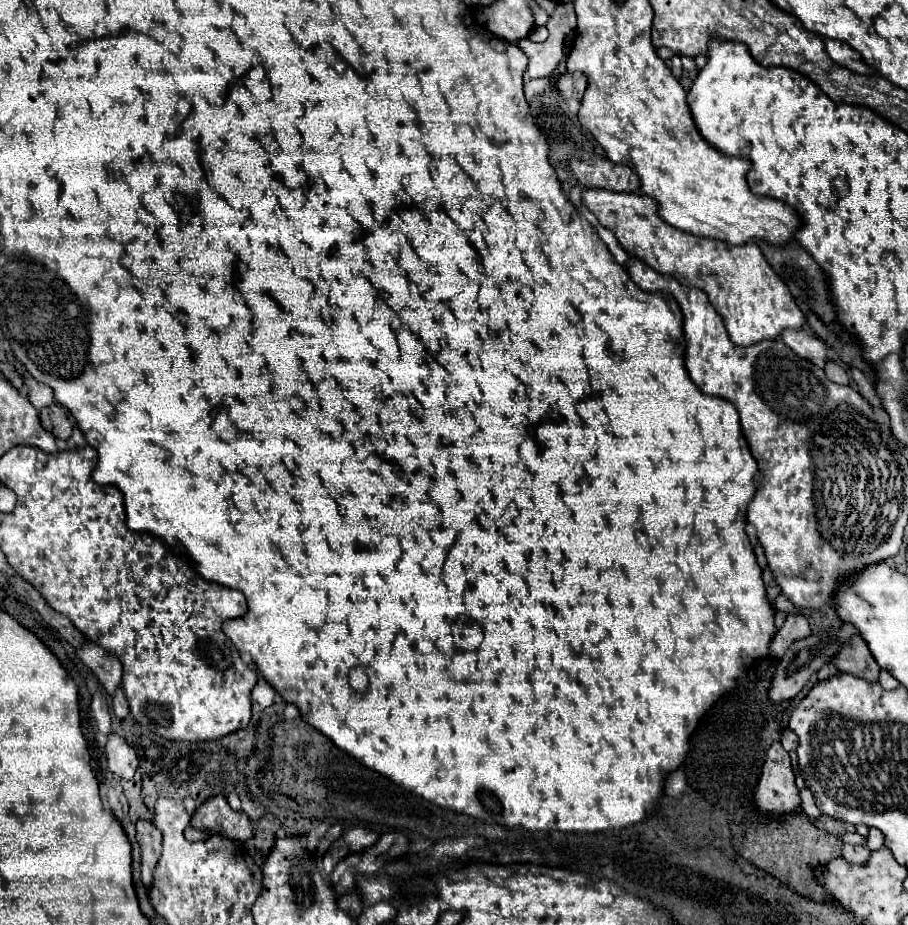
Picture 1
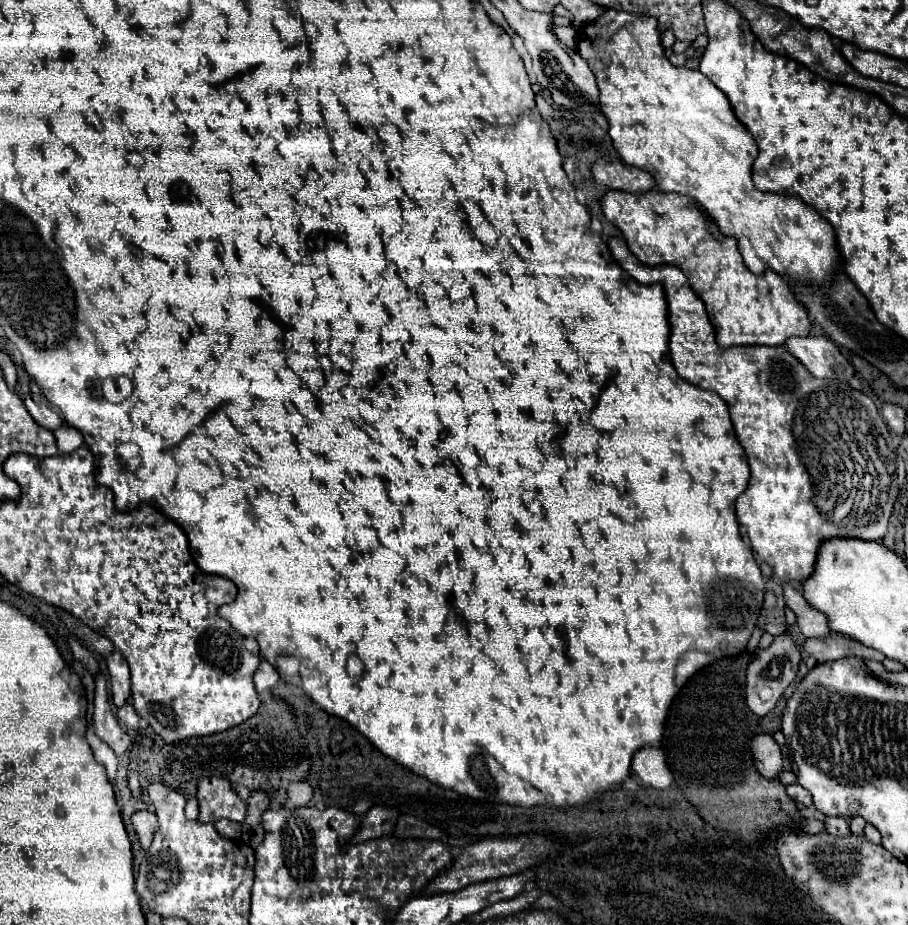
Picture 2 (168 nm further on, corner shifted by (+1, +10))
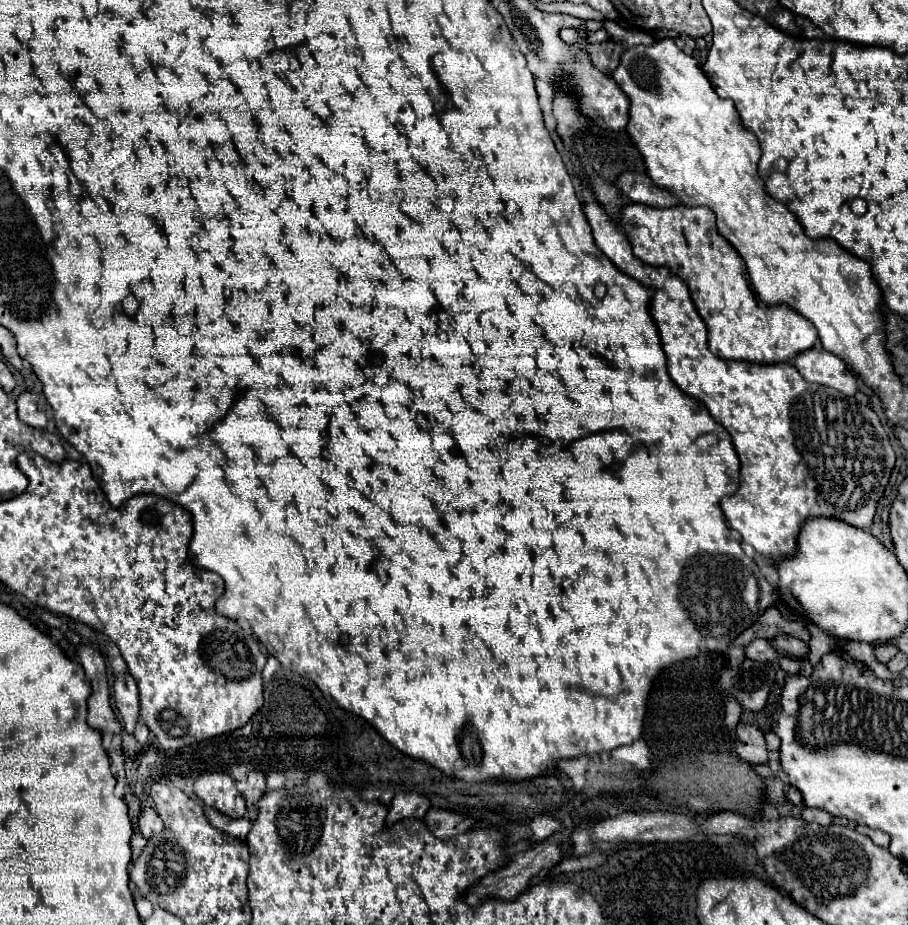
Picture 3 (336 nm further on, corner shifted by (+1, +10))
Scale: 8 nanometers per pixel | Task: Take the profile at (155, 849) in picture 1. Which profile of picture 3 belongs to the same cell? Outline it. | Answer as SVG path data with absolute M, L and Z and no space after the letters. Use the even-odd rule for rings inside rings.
M144 808L140 812L140 816L138 816L138 828L140 828L140 834L144 838L152 838L164 826L162 826L162 820L160 820L160 816L158 816L158 812L154 808Z

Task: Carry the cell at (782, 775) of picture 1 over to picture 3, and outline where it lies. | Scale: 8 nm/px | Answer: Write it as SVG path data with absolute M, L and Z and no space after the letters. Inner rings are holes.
M740 722L736 728L736 752L742 760L750 764L766 764L768 762L768 746L764 734L746 722Z

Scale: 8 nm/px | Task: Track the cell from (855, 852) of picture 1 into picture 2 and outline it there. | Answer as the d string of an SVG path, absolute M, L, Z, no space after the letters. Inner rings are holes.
M824 818L824 826L826 826L828 832L838 834L838 836L846 836L846 834L850 834L848 822L846 822L844 818Z

